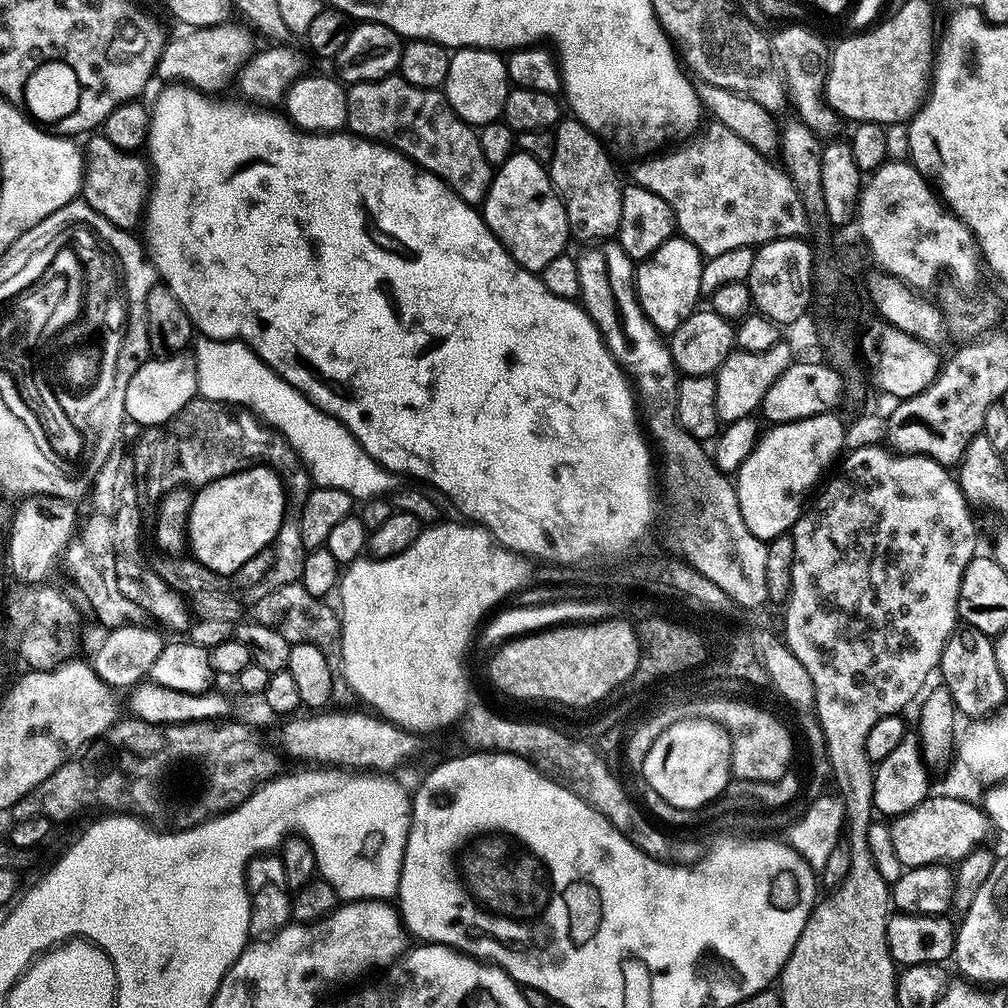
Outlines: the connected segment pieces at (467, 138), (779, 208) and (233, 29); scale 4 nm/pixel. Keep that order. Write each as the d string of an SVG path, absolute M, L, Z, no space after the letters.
M399 74L383 76L380 80L367 80L351 85L347 89L346 128L349 133L363 136L365 140L375 140L378 144L386 144L396 149L405 158L412 161L417 168L434 174L450 190L457 192L467 204L480 206L484 203L484 195L492 185L493 165L486 162L486 154L482 154L480 137L477 129L467 124L454 109L448 105L443 91L434 88L419 88L406 82Z
M715 122L709 125L709 128L701 127L692 134L697 136L690 137L681 148L673 152L661 151L640 158L632 168L631 183L650 190L650 194L658 194L658 198L670 206L679 235L694 242L694 246L698 246L701 256L705 258L717 256L725 250L752 248L770 243L771 240L803 237L804 231L810 228L810 221L802 198L784 168L776 162L771 164L773 161L769 157L754 150L754 146L742 142L734 130L726 130L726 126Z
M225 22L209 28L184 30L181 36L176 36L173 40L171 37L165 43L162 54L156 62L155 75L157 77L160 75L164 82L179 82L205 94L216 94L219 88L233 81L242 65L254 55L253 33L243 23L242 25L232 23Z

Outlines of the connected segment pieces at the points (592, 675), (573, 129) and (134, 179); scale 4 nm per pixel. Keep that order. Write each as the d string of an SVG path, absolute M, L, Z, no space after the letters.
M598 620L595 623L547 628L531 635L518 636L500 644L492 652L494 654L488 660L488 676L493 686L508 698L515 693L523 700L527 696L548 696L572 705L585 704L603 696L615 678L632 669L637 655L632 638L637 633L637 629L624 620Z
M561 119L554 129L554 158L550 165L552 184L564 203L568 230L573 237L588 242L608 242L619 233L622 218L622 183L608 157L605 141L581 120Z
M103 134L89 135L87 140L88 145L85 143L82 148L84 203L89 204L95 212L102 214L102 218L106 218L114 226L125 230L136 230L139 224L141 227L142 217L150 199L150 168L145 157L136 152L124 152Z

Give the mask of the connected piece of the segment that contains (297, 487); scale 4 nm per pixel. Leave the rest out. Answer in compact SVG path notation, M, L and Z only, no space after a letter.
M275 430L260 432L260 452L262 453L261 461L267 462L280 475L280 481L284 483L286 493L284 521L274 541L275 556L273 558L273 564L270 566L269 572L265 574L262 581L265 589L281 588L282 586L290 586L291 584L297 583L302 574L306 550L302 546L300 519L302 518L302 506L312 492L314 485L312 476L309 474L304 460L296 453L294 446L290 446L290 442L280 432Z

